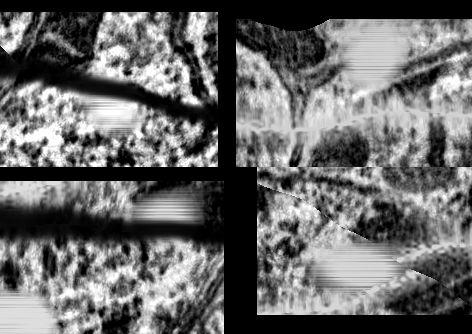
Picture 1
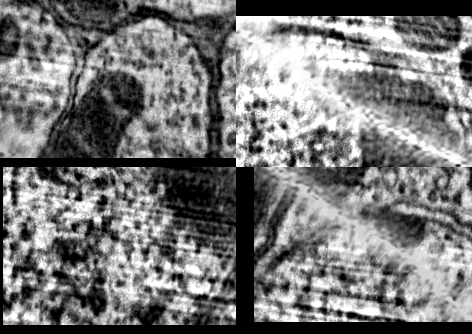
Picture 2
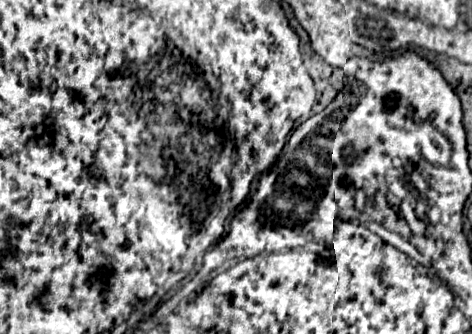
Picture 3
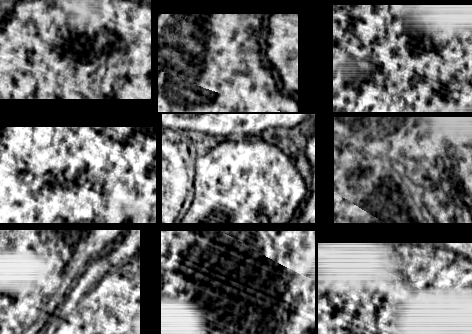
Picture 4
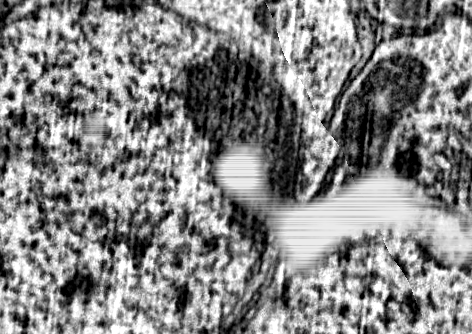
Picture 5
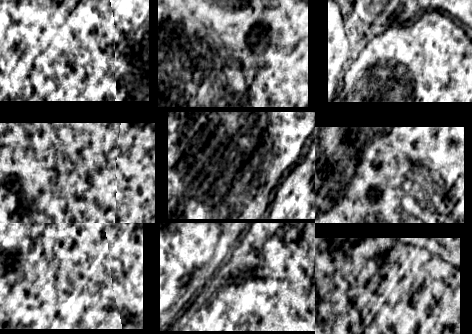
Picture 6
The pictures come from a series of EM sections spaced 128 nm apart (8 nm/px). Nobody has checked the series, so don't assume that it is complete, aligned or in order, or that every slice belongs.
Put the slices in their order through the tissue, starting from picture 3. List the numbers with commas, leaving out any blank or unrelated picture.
3, 5, 6, 2, 1, 4

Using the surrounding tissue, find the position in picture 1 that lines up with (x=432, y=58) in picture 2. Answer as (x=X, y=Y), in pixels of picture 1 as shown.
(x=436, y=199)

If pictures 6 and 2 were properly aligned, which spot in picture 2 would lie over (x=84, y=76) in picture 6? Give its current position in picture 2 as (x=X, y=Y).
(x=319, y=108)

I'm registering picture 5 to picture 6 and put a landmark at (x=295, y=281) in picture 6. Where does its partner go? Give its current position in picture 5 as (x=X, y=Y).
(x=334, y=308)

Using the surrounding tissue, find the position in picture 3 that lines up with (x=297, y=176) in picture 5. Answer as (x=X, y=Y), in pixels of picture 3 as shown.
(x=228, y=177)

